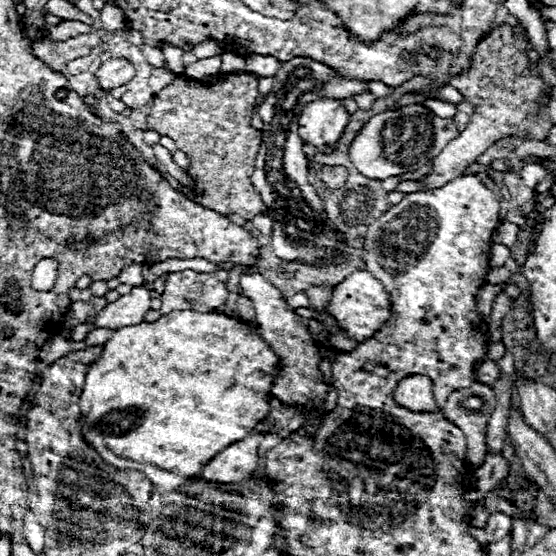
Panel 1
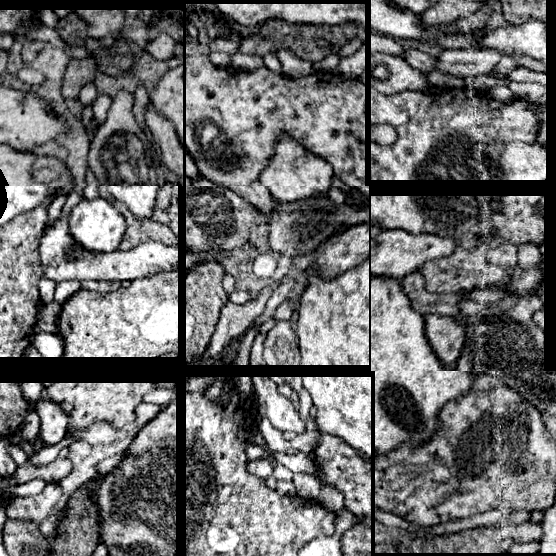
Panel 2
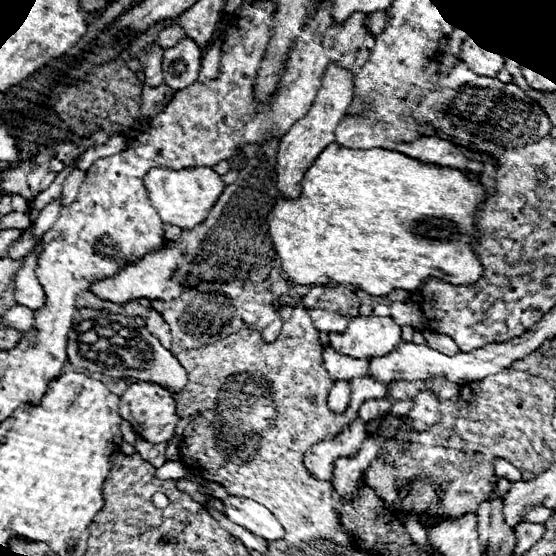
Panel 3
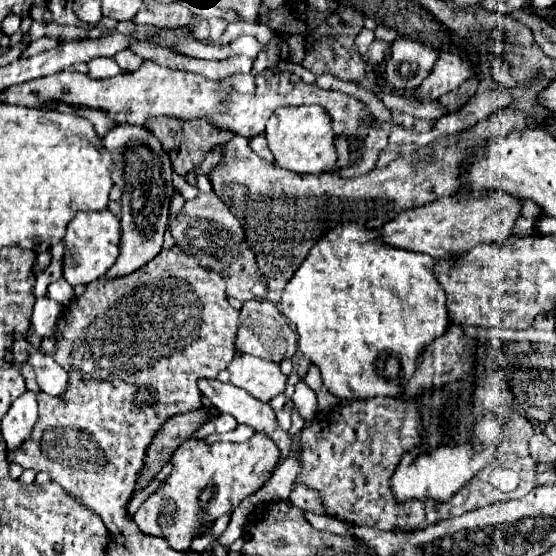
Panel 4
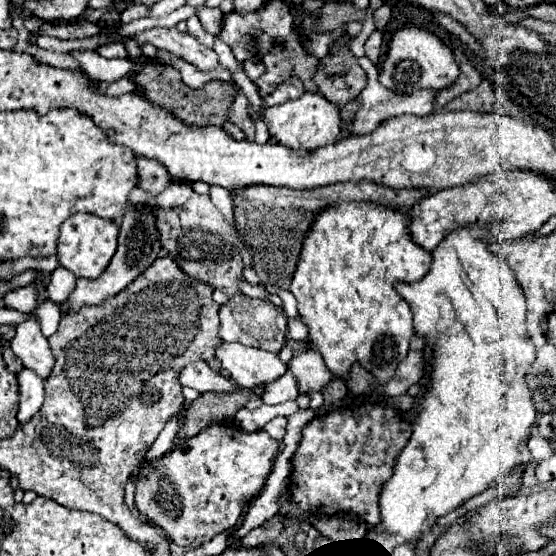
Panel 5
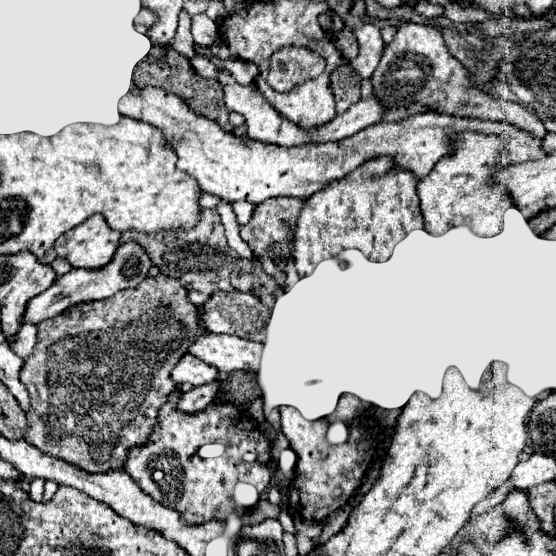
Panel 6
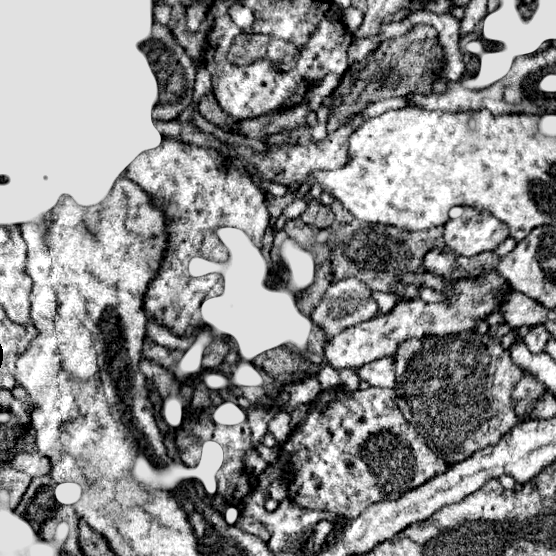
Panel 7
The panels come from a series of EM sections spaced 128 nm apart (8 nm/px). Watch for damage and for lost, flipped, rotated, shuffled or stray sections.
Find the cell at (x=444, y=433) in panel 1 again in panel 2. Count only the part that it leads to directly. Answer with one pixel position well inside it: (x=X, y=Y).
(x=469, y=163)

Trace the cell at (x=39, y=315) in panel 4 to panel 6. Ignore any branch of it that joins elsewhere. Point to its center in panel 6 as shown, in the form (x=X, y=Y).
(x=23, y=346)

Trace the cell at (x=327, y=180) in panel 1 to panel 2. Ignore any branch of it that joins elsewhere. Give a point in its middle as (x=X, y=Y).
(x=163, y=199)

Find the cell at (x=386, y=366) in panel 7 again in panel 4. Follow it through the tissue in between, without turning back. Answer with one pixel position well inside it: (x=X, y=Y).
(x=259, y=416)

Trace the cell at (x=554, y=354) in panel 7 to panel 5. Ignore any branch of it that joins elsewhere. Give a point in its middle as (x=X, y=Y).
(x=24, y=300)

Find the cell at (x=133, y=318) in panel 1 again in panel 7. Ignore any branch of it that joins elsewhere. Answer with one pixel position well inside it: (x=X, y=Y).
(x=466, y=301)

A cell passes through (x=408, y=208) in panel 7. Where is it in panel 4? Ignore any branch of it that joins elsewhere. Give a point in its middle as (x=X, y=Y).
(x=17, y=179)

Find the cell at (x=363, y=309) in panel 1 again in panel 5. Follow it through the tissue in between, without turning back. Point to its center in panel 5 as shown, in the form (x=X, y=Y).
(x=307, y=124)

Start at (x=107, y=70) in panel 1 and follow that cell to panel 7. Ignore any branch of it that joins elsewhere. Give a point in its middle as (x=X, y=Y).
(x=546, y=263)

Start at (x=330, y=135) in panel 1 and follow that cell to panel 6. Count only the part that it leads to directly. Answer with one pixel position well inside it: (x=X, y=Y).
(x=90, y=245)

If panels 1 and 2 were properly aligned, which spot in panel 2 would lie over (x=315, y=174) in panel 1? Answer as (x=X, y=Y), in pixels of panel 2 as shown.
(x=165, y=228)

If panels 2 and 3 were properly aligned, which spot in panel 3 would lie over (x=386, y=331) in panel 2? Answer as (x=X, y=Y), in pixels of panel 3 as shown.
(x=374, y=182)

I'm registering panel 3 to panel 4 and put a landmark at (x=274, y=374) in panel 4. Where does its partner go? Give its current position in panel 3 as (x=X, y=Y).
(x=353, y=320)

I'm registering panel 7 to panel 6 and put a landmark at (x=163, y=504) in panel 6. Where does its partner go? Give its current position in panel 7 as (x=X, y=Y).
(x=395, y=501)

